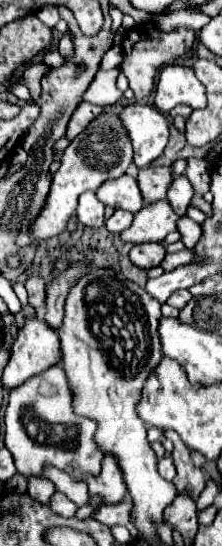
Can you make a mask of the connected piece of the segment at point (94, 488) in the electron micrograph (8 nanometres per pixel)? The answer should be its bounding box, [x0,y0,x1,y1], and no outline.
[87,456,125,504]

